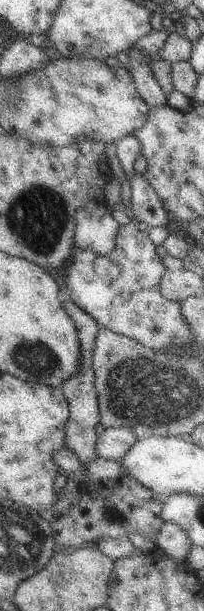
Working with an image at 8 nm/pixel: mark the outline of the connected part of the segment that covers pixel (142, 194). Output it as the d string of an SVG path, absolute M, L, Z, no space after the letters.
M138 173L131 180L131 183L133 193L131 211L137 221L143 221L143 223L148 223L152 227L169 229L168 210L153 184L145 176Z

